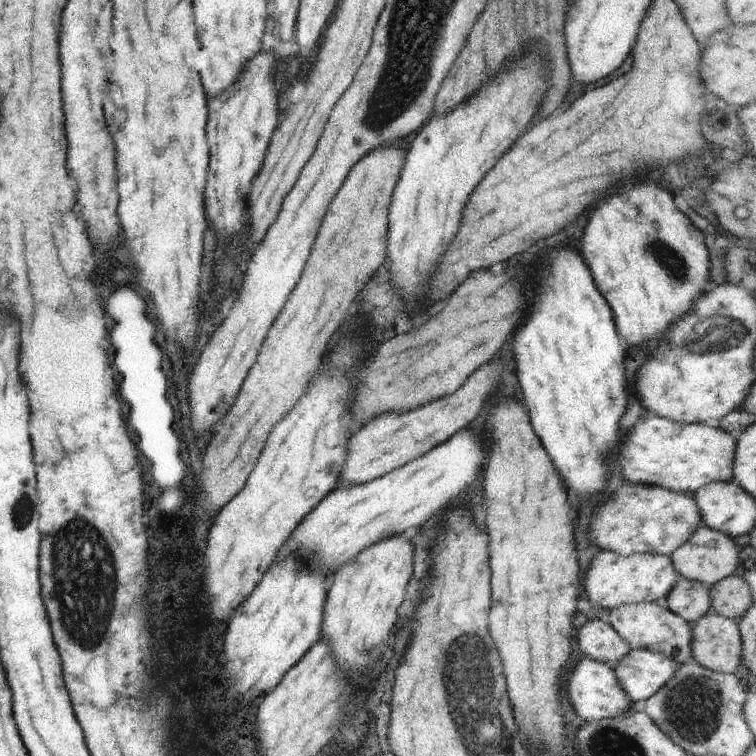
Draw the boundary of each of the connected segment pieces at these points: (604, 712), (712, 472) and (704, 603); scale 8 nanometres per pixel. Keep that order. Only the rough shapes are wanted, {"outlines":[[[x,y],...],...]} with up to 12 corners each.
{"outlines":[[[586,657],[569,678],[568,700],[581,720],[632,709],[614,669]],[[644,412],[617,454],[624,480],[694,494],[732,480],[713,423]],[[678,576],[666,606],[693,624],[712,610],[711,587]]]}

